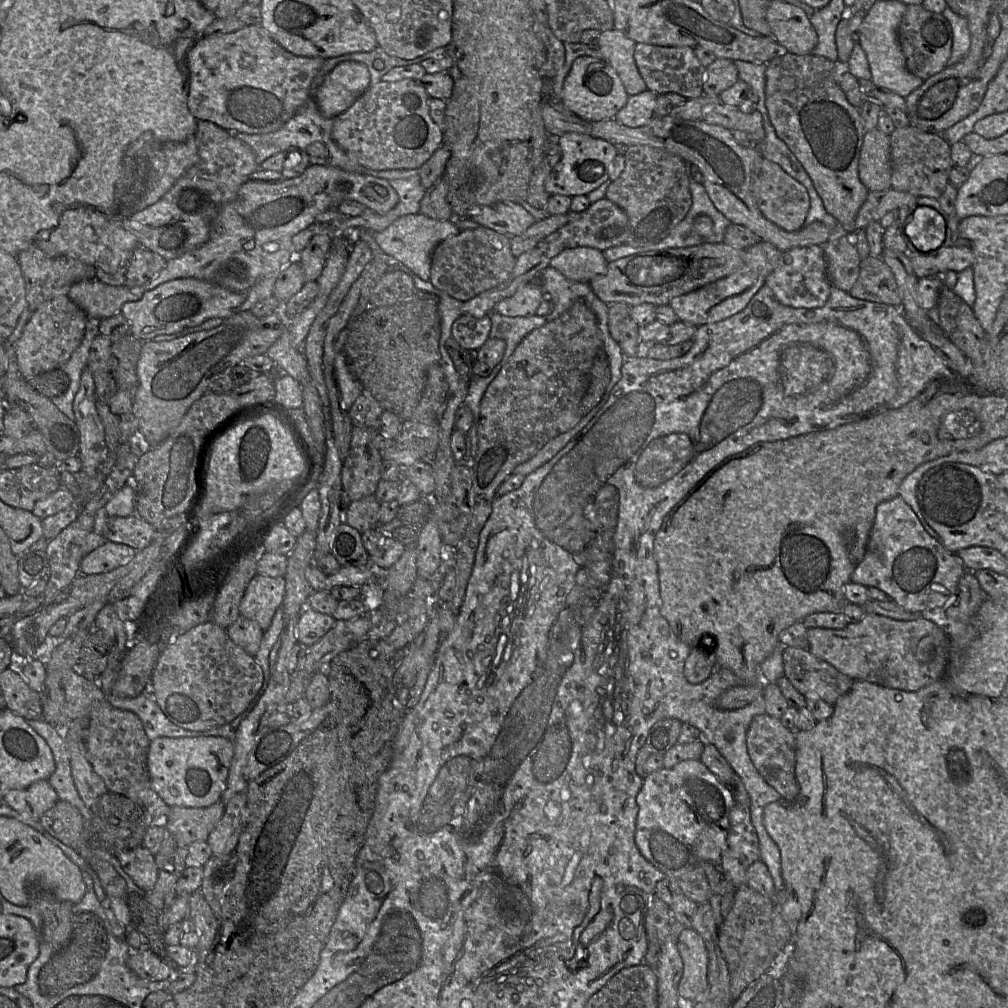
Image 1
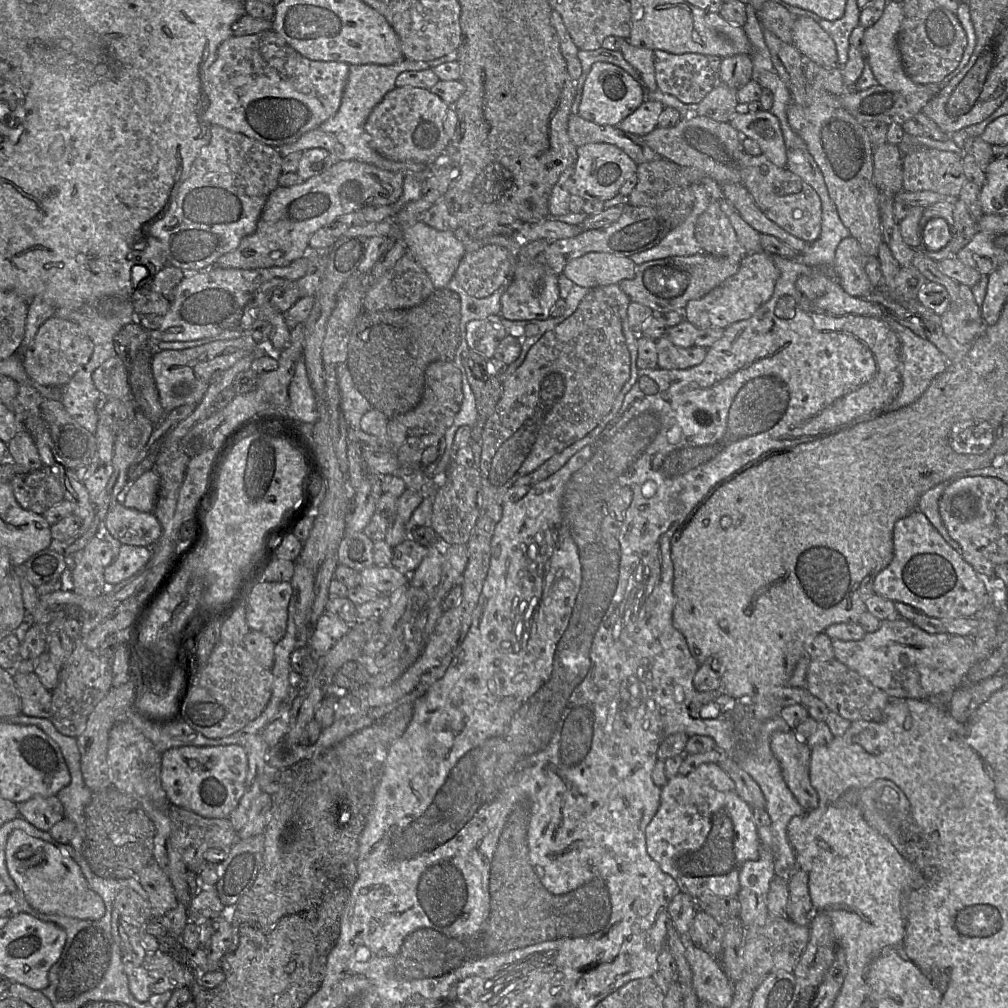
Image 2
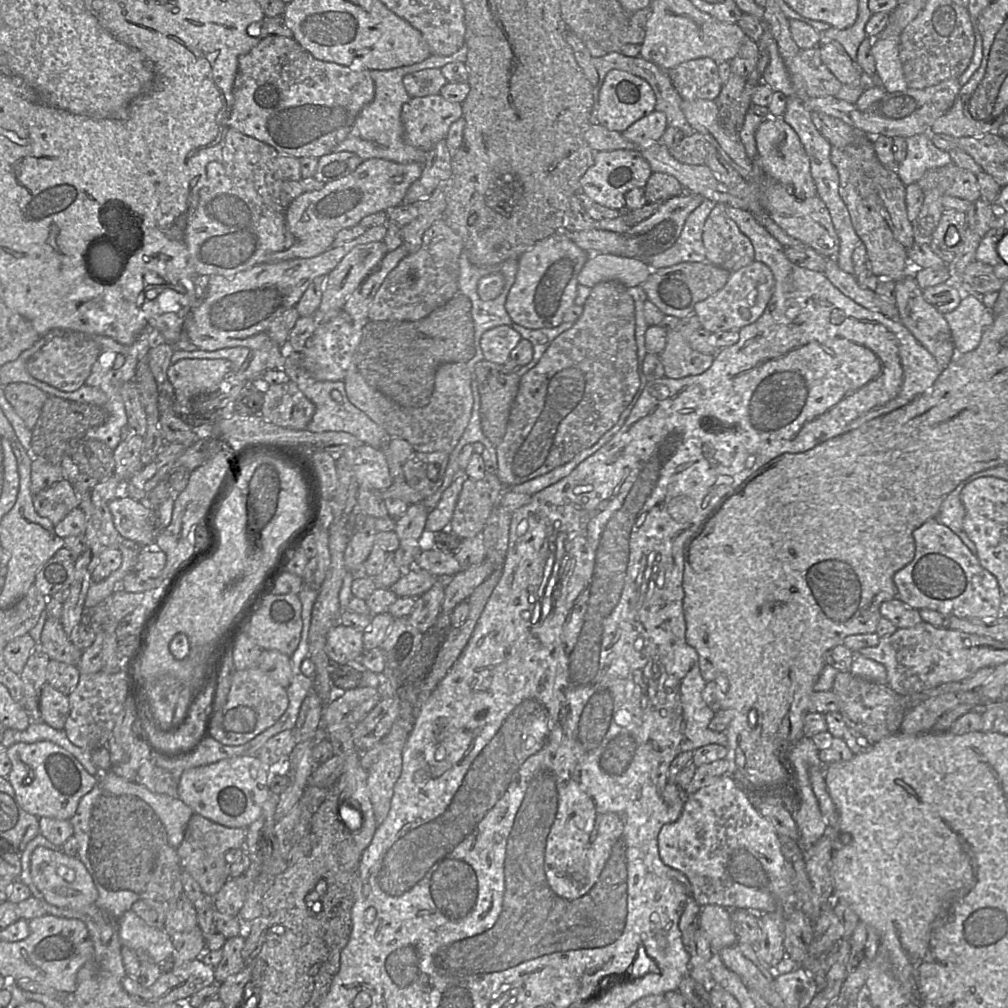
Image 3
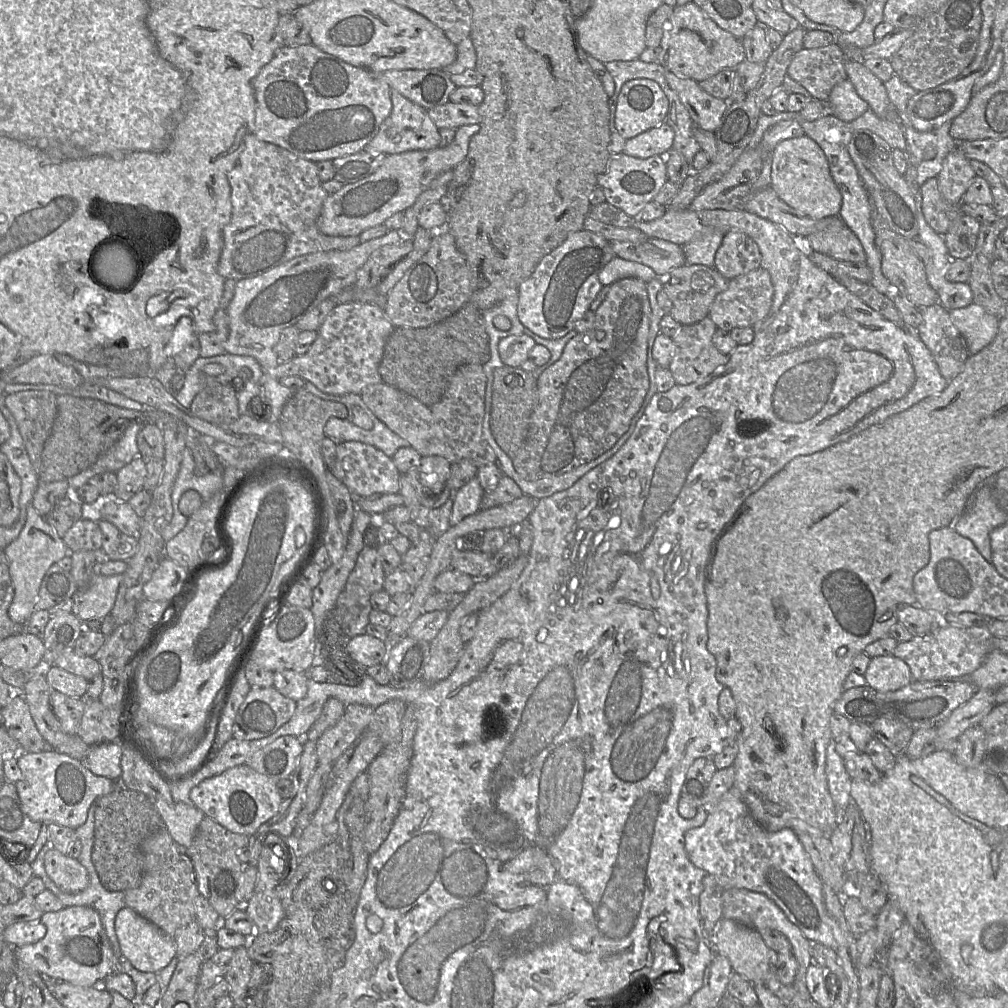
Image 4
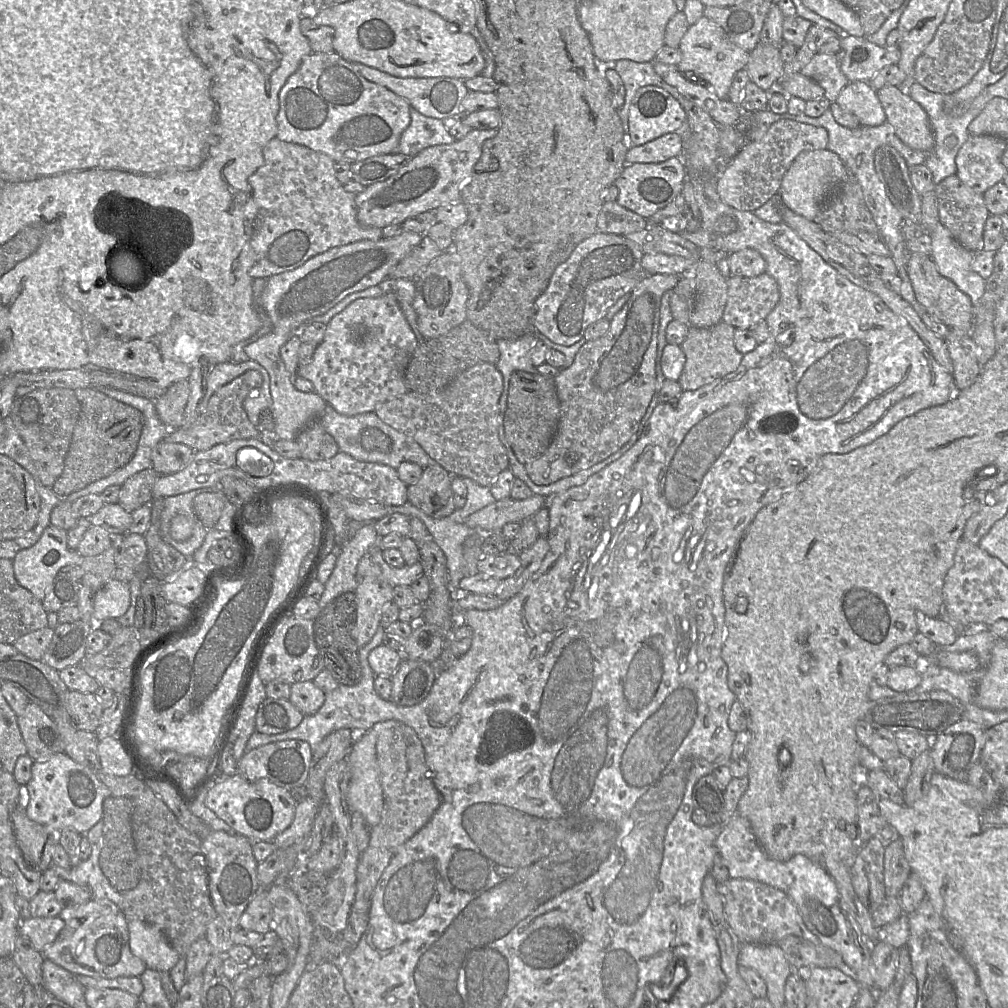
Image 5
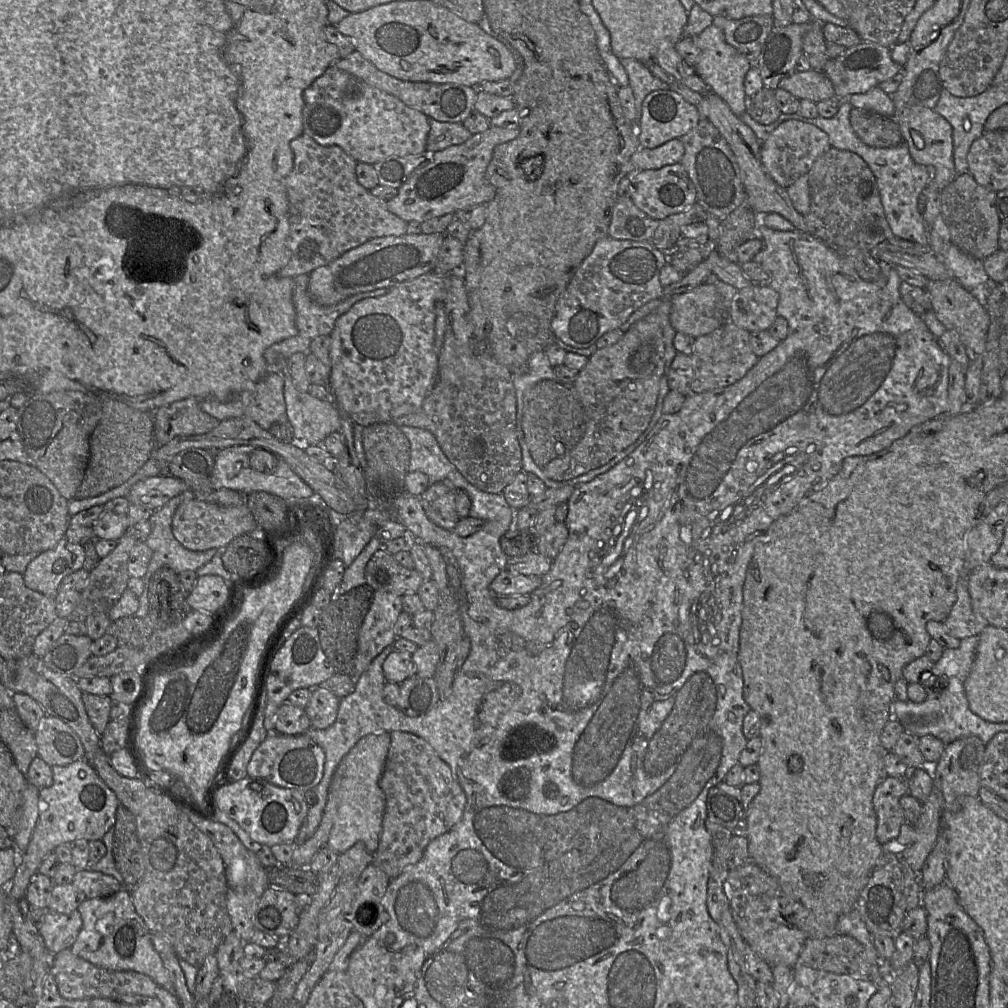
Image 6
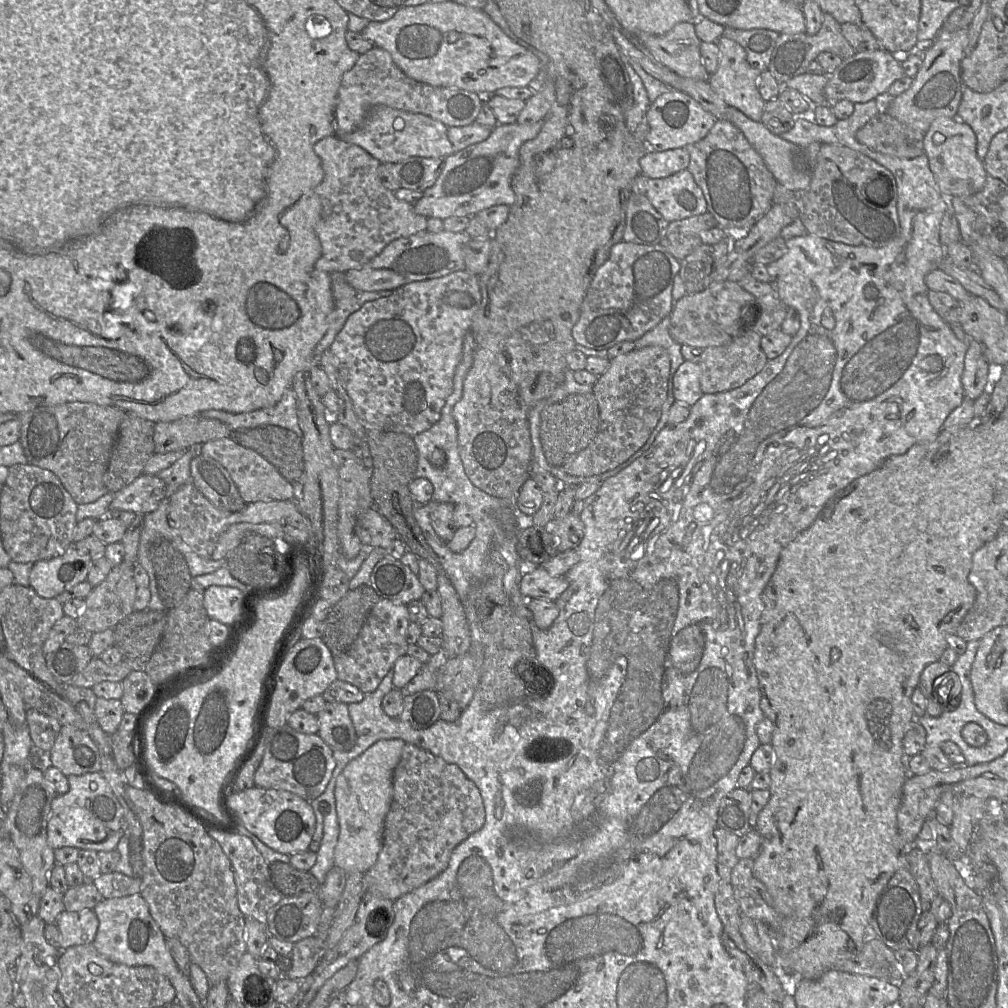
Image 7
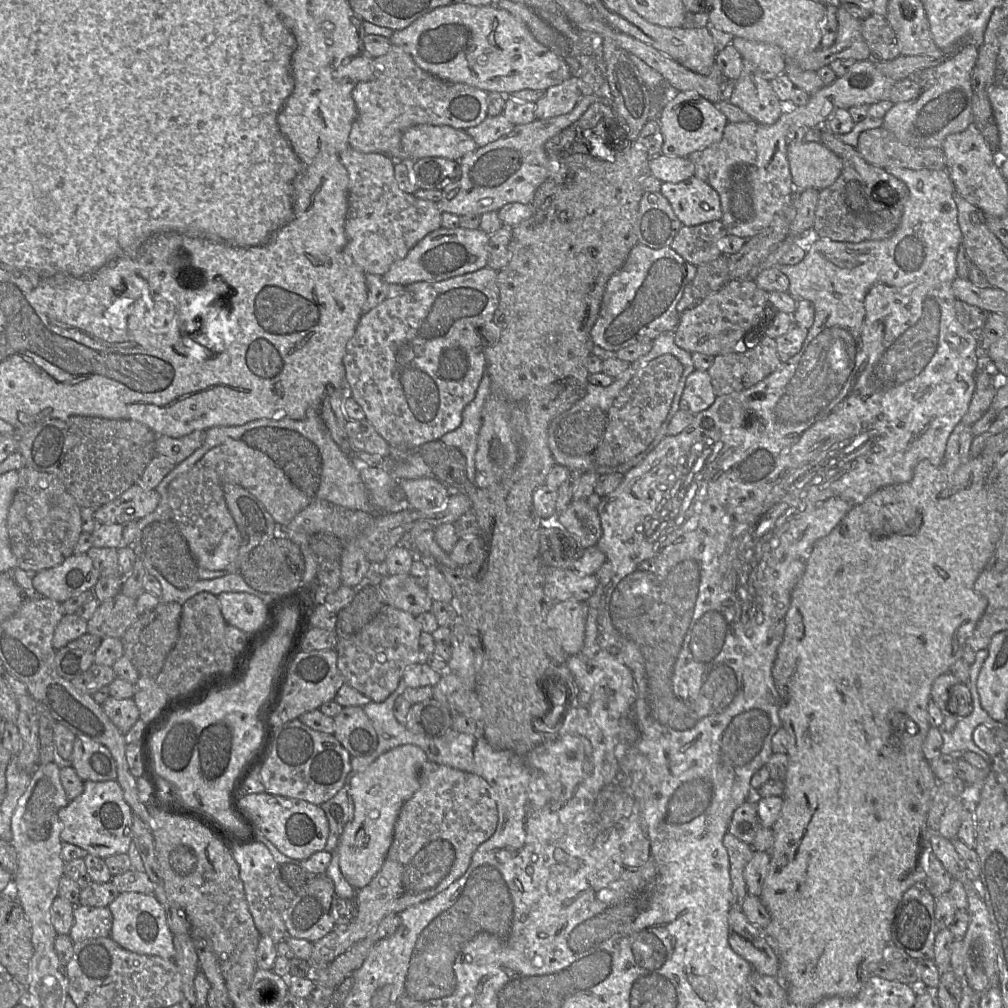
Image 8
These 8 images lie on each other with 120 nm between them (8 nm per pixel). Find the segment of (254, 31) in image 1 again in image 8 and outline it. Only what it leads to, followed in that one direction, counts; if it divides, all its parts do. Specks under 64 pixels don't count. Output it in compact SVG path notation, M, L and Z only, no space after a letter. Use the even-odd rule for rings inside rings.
M423 124L404 131L401 147L405 157L409 160L443 157L459 161L479 146L465 130L446 125Z

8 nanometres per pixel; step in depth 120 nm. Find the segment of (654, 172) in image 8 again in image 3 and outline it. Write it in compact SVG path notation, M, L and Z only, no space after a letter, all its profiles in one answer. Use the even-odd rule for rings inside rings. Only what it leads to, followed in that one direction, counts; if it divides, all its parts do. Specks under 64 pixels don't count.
M654 110L633 123L623 133L623 137L641 148L658 143L668 127L666 115Z

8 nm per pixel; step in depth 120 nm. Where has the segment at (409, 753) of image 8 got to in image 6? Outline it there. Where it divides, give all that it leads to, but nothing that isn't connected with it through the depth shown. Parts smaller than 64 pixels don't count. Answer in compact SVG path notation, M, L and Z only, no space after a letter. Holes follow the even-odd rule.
M376 732L362 737L342 758L333 773L327 798L332 798L335 802L335 819L327 845L338 854L345 852L357 842L362 842L372 854L378 848L385 809L385 795L379 786L379 779L384 769L390 741L390 734L387 732Z

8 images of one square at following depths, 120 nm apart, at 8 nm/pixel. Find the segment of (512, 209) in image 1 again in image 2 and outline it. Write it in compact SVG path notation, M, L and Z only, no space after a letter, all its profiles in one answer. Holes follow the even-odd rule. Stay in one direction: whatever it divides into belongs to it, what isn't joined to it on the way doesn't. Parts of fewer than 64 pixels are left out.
M544 220L538 223L524 224L514 233L514 237L523 243L537 240L554 242L561 239L574 238L583 230L578 225L567 224L554 220Z

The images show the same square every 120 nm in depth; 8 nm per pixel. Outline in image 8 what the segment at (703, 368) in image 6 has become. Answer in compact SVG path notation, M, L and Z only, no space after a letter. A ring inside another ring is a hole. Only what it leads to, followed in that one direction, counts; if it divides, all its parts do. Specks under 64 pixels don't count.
M764 335L753 347L743 352L731 352L715 356L711 367L707 370L716 396L737 393L757 384L773 373L782 361L777 354L776 341Z

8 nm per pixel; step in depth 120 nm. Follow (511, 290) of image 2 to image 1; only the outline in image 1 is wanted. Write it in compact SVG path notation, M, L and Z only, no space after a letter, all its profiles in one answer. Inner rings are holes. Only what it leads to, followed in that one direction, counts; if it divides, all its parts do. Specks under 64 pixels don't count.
M530 282L519 288L512 296L499 301L495 310L509 317L526 317L536 315L537 309L544 297L540 283Z

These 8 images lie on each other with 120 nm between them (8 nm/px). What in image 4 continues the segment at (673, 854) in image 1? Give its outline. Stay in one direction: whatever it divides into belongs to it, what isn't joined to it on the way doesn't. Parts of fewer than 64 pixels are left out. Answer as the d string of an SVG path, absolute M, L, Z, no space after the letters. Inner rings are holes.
M732 787L713 806L702 826L692 828L685 833L684 841L690 861L696 867L704 870L707 875L713 876L722 889L739 888L765 894L793 924L799 927L807 939L821 943L834 951L856 943L857 936L851 933L847 926L842 927L827 911L824 900L825 884L796 833L789 828L775 832L762 828L735 792L735 788Z

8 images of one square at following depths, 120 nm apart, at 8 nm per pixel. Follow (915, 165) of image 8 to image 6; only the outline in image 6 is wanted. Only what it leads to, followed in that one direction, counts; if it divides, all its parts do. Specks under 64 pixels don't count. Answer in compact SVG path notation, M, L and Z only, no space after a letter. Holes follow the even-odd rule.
M853 107L849 119L855 134L871 147L888 148L903 142L895 118Z

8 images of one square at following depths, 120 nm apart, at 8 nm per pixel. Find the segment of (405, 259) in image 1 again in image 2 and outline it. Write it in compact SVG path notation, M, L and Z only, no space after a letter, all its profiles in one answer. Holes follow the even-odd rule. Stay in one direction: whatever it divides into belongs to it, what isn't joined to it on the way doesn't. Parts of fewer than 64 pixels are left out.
M422 220L412 226L400 230L393 222L394 236L399 236L406 246L407 253L411 254L430 277L435 289L444 289L453 279L454 274L465 254L464 245L452 231L436 230Z

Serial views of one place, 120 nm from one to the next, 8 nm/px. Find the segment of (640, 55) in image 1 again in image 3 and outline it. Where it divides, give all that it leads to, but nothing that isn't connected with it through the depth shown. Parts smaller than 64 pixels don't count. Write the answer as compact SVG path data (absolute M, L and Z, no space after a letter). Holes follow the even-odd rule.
M709 57L684 62L668 74L682 100L716 100L721 92L718 63Z

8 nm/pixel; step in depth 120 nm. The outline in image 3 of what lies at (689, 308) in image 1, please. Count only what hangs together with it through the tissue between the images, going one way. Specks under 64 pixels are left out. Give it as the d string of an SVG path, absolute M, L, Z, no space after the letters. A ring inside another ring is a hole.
M753 261L741 269L731 272L725 284L715 294L698 302L694 314L698 316L702 327L708 331L739 331L744 326L754 323L765 311L775 287L775 279L771 269L762 262Z

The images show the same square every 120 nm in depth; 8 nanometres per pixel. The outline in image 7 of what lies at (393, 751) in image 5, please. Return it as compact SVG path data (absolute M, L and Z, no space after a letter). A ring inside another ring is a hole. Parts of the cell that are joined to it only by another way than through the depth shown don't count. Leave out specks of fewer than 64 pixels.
M404 744L400 760L393 771L392 784L393 798L384 821L382 847L378 854L376 863L365 873L365 891L371 892L372 894L378 895L385 899L395 901L402 895L420 887L443 872L448 866L453 850L470 835L479 831L483 827L486 814L479 789L470 779L467 778L467 776L457 765L447 763L441 757L435 756L414 744Z

